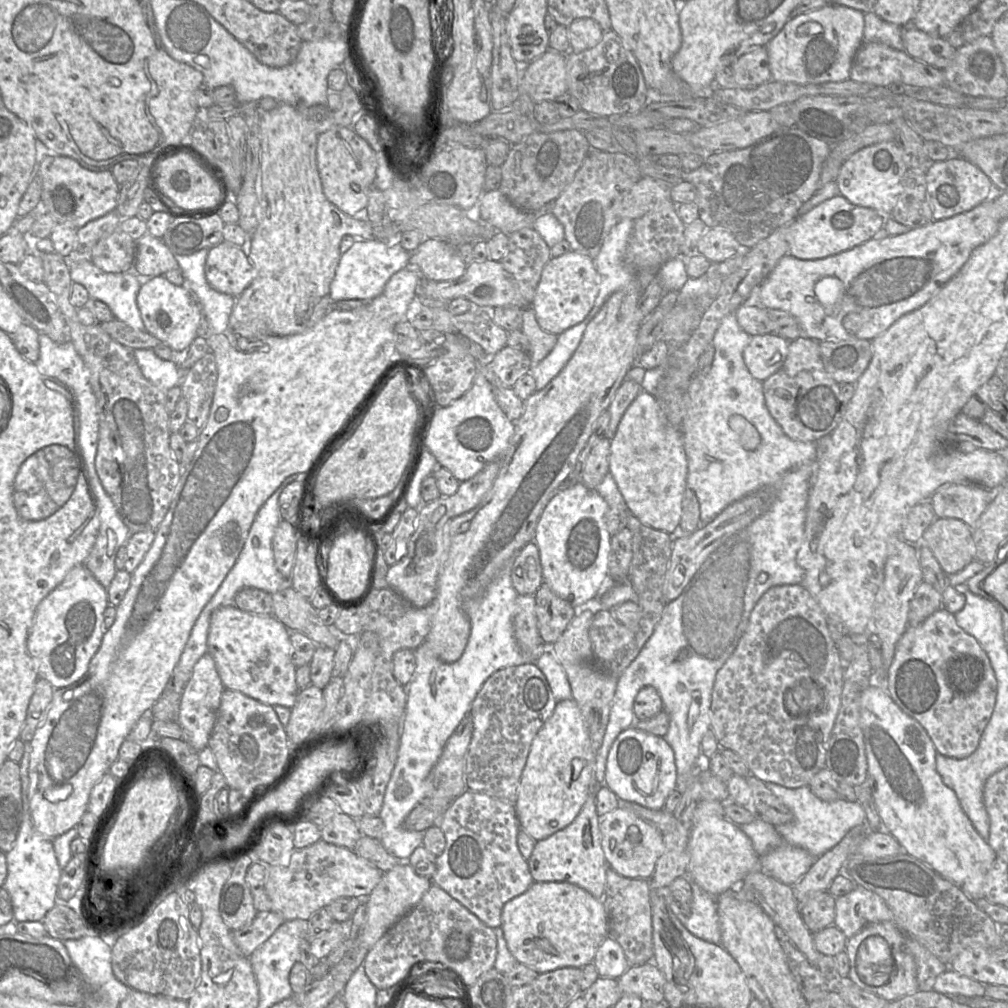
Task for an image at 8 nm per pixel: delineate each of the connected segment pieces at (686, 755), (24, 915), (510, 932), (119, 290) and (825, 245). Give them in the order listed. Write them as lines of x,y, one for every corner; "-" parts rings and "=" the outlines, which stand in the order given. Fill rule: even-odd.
735,312
734,313
730,313
728,314
727,316
725,316
715,335
714,335
714,338
712,340
712,345
714,347
714,350
715,350
715,353
714,353
714,359
713,359
713,362
712,362
712,365
711,365
711,368
709,370
709,372
707,373
706,376
693,376
692,379
691,379
691,382
690,382
690,385
689,385
689,389
688,389
688,393
689,393
689,396
690,396
690,406
686,412
686,415
683,419
683,422
682,422
682,425
681,425
681,432
682,432
682,435
683,435
683,442
684,442
684,448
685,448
685,452
686,452
686,456
687,456
687,460
688,460
688,477
687,477
687,487
691,488
697,498
698,498
698,501
699,501
699,505
700,505
700,514
701,514
701,526
704,526
704,525
707,525
708,523
710,523
711,521
714,520
714,518
716,518
727,506
729,506
730,504
732,504
733,502
737,501
737,500
740,500
741,498
745,497
746,495
756,491
756,490
759,490
763,487
766,487
766,486
771,486
775,489
777,489
777,499
775,500
775,502
773,503
773,505
764,513
762,514
761,516
759,516
758,518
756,518
749,526
747,526
746,528
736,532
735,534
731,535
718,549
716,549
707,559
706,561
702,564
702,566
699,568
699,570
695,573
695,575
693,576
693,578
690,580
690,582
688,583
688,585
684,588
684,590
682,591
682,593
680,594
680,596
678,598
676,598
674,601
672,602
668,602
665,606
665,609
663,611
663,614
662,614
662,617
661,617
661,620
659,621
659,623
657,624
653,634
651,635
651,637
649,638
649,640
646,642
646,644
644,645
644,647
641,649
640,653
638,654
638,656
631,662
631,664
624,670
624,672
622,673
622,675
619,677
618,679
618,684
617,684
617,688
616,688
616,693
615,693
615,696
612,700
612,706
611,706
611,711
610,711
610,717
609,717
609,722
608,722
608,725
607,725
607,728
606,728
606,732
605,732
605,735
604,735
604,738
603,738
603,742
602,742
602,745
601,747
599,748
598,752
596,753
596,782
594,782
594,786
593,786
593,792
592,794
595,796
595,802
596,802
596,795
598,793
598,791
600,790
600,788
602,786
605,785
605,774
606,774
606,763
607,763
607,758
608,758
608,754
609,754
609,751
615,741
615,739
617,738
617,736
624,730
630,728
630,727
635,727
634,726
634,723
637,721
637,718
636,718
636,715
634,713
634,701
635,701
635,698
637,696
637,694
639,693
639,691
643,688
643,687
646,687
646,686
653,686
657,689
659,695
661,696
661,699
662,699
662,702
663,702
663,711
665,711
668,716
669,716
669,719
670,719
670,726
669,726
669,729
668,729
668,732
667,734
664,736
664,738
666,739
666,741
669,743
669,745
672,747
673,751
674,751
674,755
675,755
675,763
676,763
676,768
677,768
677,790
683,795
683,792
684,790
686,790
686,788
688,787
690,781
691,781
691,771
693,768
695,768
695,766
698,766
699,765
699,758
700,756
702,755
702,752
701,752
701,742
702,742
702,739
705,735
705,733
707,731
709,731
711,729
711,721
712,721
712,710
711,710
711,704
712,704
712,693
713,693
713,688
714,688
714,683
715,683
715,680
716,680
716,675
718,673
718,671
722,668
722,666
725,664
725,662
731,657
731,655
734,653
734,651
736,650
738,644
739,644
739,641
740,639
742,638
745,630
746,630
746,627
749,623
749,619
750,619
750,615
754,609
754,607
756,606
756,604
758,603
758,601
761,599
761,597
772,587
775,587
775,586
780,586
780,585
795,585
795,584
800,584
802,582
802,580
804,579
804,576
805,576
805,572
804,570
797,564
797,560
796,560
796,557
797,557
797,553
803,543
803,539
804,539
804,528
805,528
805,521
806,521
806,513
807,513
807,503
808,503
808,497
809,497
809,491
810,491
810,488
811,488
811,485
813,483
813,480
814,480
814,465
813,463
816,461
816,457
817,457
817,449
816,449
816,444
814,442
800,442
800,441
795,441
795,440
792,440
790,439
788,436
785,435
785,433
783,432
783,430
781,429
781,427
778,425
778,423
775,421
775,419
771,416
767,406
766,406
766,403
765,403
765,398
764,398
764,392
763,392
763,382
755,379
749,372
749,370
747,369
746,365
745,365
745,362
744,362
744,359
743,359
743,351
745,349
745,347
748,345
749,341
751,340
751,336
749,334
747,334
738,324
737,322
737,319
736,319
736,315
735,315
-
733,415
740,415
740,416
743,416
745,419
747,419
751,424
753,424
755,426
755,428
757,429
757,431
759,432
760,434
760,437
761,437
761,443
760,445
758,446
757,449
753,450
753,451
749,451
749,450
746,450
742,447
741,443
740,443
740,440
737,436
737,434
731,429
730,425
729,425
729,420
730,418
733,416
=
24,743
24,753
19,763
24,814
13,848
5,853
7,877
3,888
9,893
14,913
14,921
42,921
46,913
57,901
57,887
61,869
55,855
53,839
40,834
34,827
29,807
29,764
31,746
=
565,881
533,882
524,893
505,903
501,928
517,962
538,974
592,963
598,947
609,935
602,899
=
71,259
70,275
73,283
82,284
88,291
91,301
100,300
112,310
119,319
134,329
146,331
140,310
137,305
137,295
143,283
134,271
123,273
109,273
96,267
89,259
=
838,195
825,200
789,223
788,254
800,260
823,259
861,245
884,226
886,216
871,208
856,206

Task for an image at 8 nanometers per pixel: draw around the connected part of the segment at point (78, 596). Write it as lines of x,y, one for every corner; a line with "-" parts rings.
85,563
69,571
64,580
41,601
30,627
28,653
35,661
39,678
47,680
56,689
72,685
85,675
102,642
103,617
108,605
107,590
95,579

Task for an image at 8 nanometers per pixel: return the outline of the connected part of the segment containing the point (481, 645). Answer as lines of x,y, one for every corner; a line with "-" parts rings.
514,556
509,559
495,578
488,584
482,594
466,602
466,614
470,620
470,635
461,657
452,663
440,661
431,651
426,641
415,649
416,669
412,680
406,686
406,709
402,721
398,755
391,778
386,787
383,805
378,814
385,830
381,843
385,849
400,861
407,861
413,851
422,845
424,832
410,831
404,828
404,821
413,808
427,796
427,777
438,762
443,748
463,718
470,713
471,705
485,681
496,671
530,663
530,657
521,649
514,636
514,603
518,596
512,585
511,569

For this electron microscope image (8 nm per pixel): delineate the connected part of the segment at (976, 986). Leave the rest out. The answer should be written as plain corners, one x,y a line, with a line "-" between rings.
948,968
937,976
932,990
951,997
984,997
986,985

